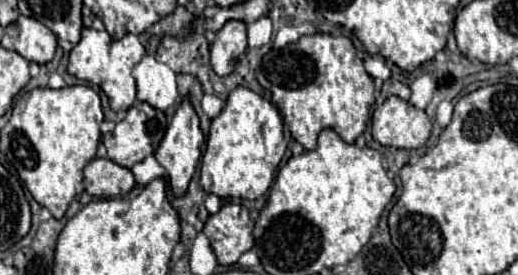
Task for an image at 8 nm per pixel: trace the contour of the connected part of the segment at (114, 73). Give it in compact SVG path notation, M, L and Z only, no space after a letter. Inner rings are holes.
M84 28L80 42L70 52L68 72L84 82L98 84L108 96L112 110L122 112L136 102L136 82L132 76L132 68L144 56L146 56L146 48L142 46L140 38L134 34L126 34L122 40L110 40L106 30L98 32L94 28Z

